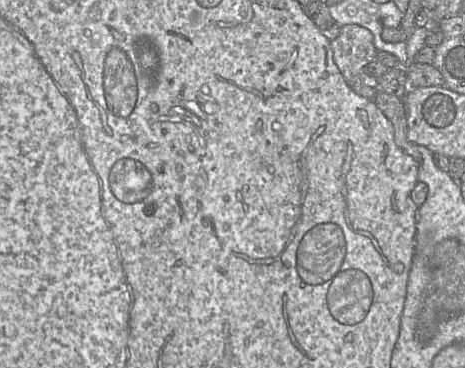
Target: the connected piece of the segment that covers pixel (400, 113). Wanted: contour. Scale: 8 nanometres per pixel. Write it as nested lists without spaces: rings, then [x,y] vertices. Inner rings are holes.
[[[382,90],[376,93],[374,102],[383,114],[391,121],[397,146],[407,155],[413,157],[420,167],[422,159],[418,145],[407,138],[407,118],[403,100]]]

